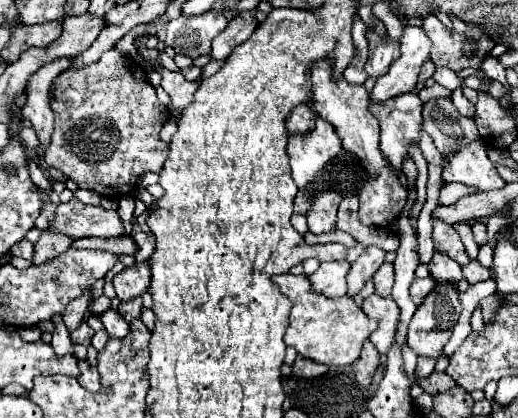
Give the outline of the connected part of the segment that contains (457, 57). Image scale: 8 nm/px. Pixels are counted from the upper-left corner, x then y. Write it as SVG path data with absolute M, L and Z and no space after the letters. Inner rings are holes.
M428 16L422 22L422 28L426 30L428 38L432 40L432 52L430 52L430 60L436 66L446 67L455 72L459 72L463 68L478 67L480 64L480 56L484 52L488 52L494 44L492 40L484 38L480 44L480 50L474 52L472 56L466 56L462 52L462 46L466 42L466 36L460 36L456 32L448 32L442 22L436 16Z

